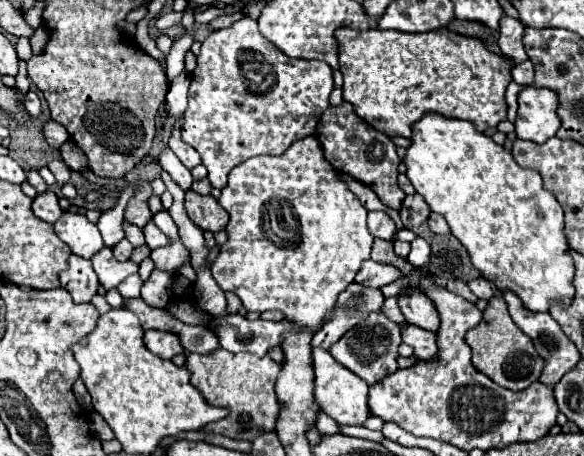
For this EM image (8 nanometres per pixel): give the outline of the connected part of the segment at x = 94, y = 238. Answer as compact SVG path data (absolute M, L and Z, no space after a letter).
M64 211L60 221L54 225L56 235L70 247L72 253L90 259L92 253L104 247L100 231L94 223L86 219L86 215Z

